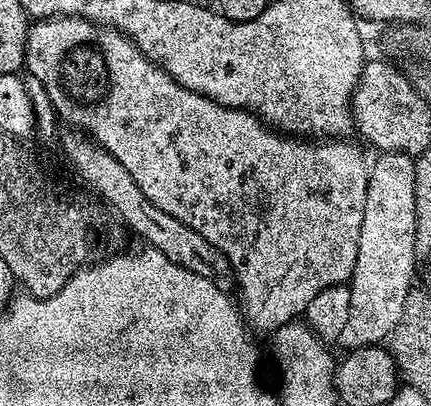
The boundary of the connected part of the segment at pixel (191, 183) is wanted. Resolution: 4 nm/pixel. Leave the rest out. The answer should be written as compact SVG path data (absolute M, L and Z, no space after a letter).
M52 16L50 18L36 19L27 30L25 68L30 75L36 76L44 84L44 88L48 92L49 102L52 103L58 119L63 124L65 122L67 126L74 126L78 131L90 136L106 152L113 154L113 158L117 158L117 162L121 162L121 166L125 166L125 170L129 170L129 175L133 177L133 182L137 182L137 186L141 186L141 194L145 194L145 198L149 198L149 202L153 202L153 206L161 206L161 210L165 210L165 214L173 214L173 218L181 218L181 222L185 222L185 226L193 226L193 230L197 230L197 234L201 234L201 238L209 238L209 242L213 242L213 246L217 246L217 250L221 250L225 254L225 258L229 258L231 270L235 273L237 293L239 292L239 296L237 295L238 307L242 311L244 320L256 333L275 333L278 328L285 326L291 320L300 319L306 313L309 302L313 302L313 298L317 298L317 294L321 294L321 290L325 290L329 286L347 284L350 281L353 274L353 266L357 266L357 242L361 242L361 222L365 218L365 190L367 189L369 160L368 157L363 157L362 150L357 145L350 144L347 138L323 138L316 142L311 138L296 138L290 134L280 134L274 128L264 124L254 112L248 112L246 108L227 108L224 104L218 104L216 100L211 100L207 96L202 96L185 86L181 86L164 68L158 68L153 61L145 58L141 54L139 47L129 37L124 36L122 32L117 31L116 28L106 28L103 24L94 24L92 20L86 20L80 16Z

